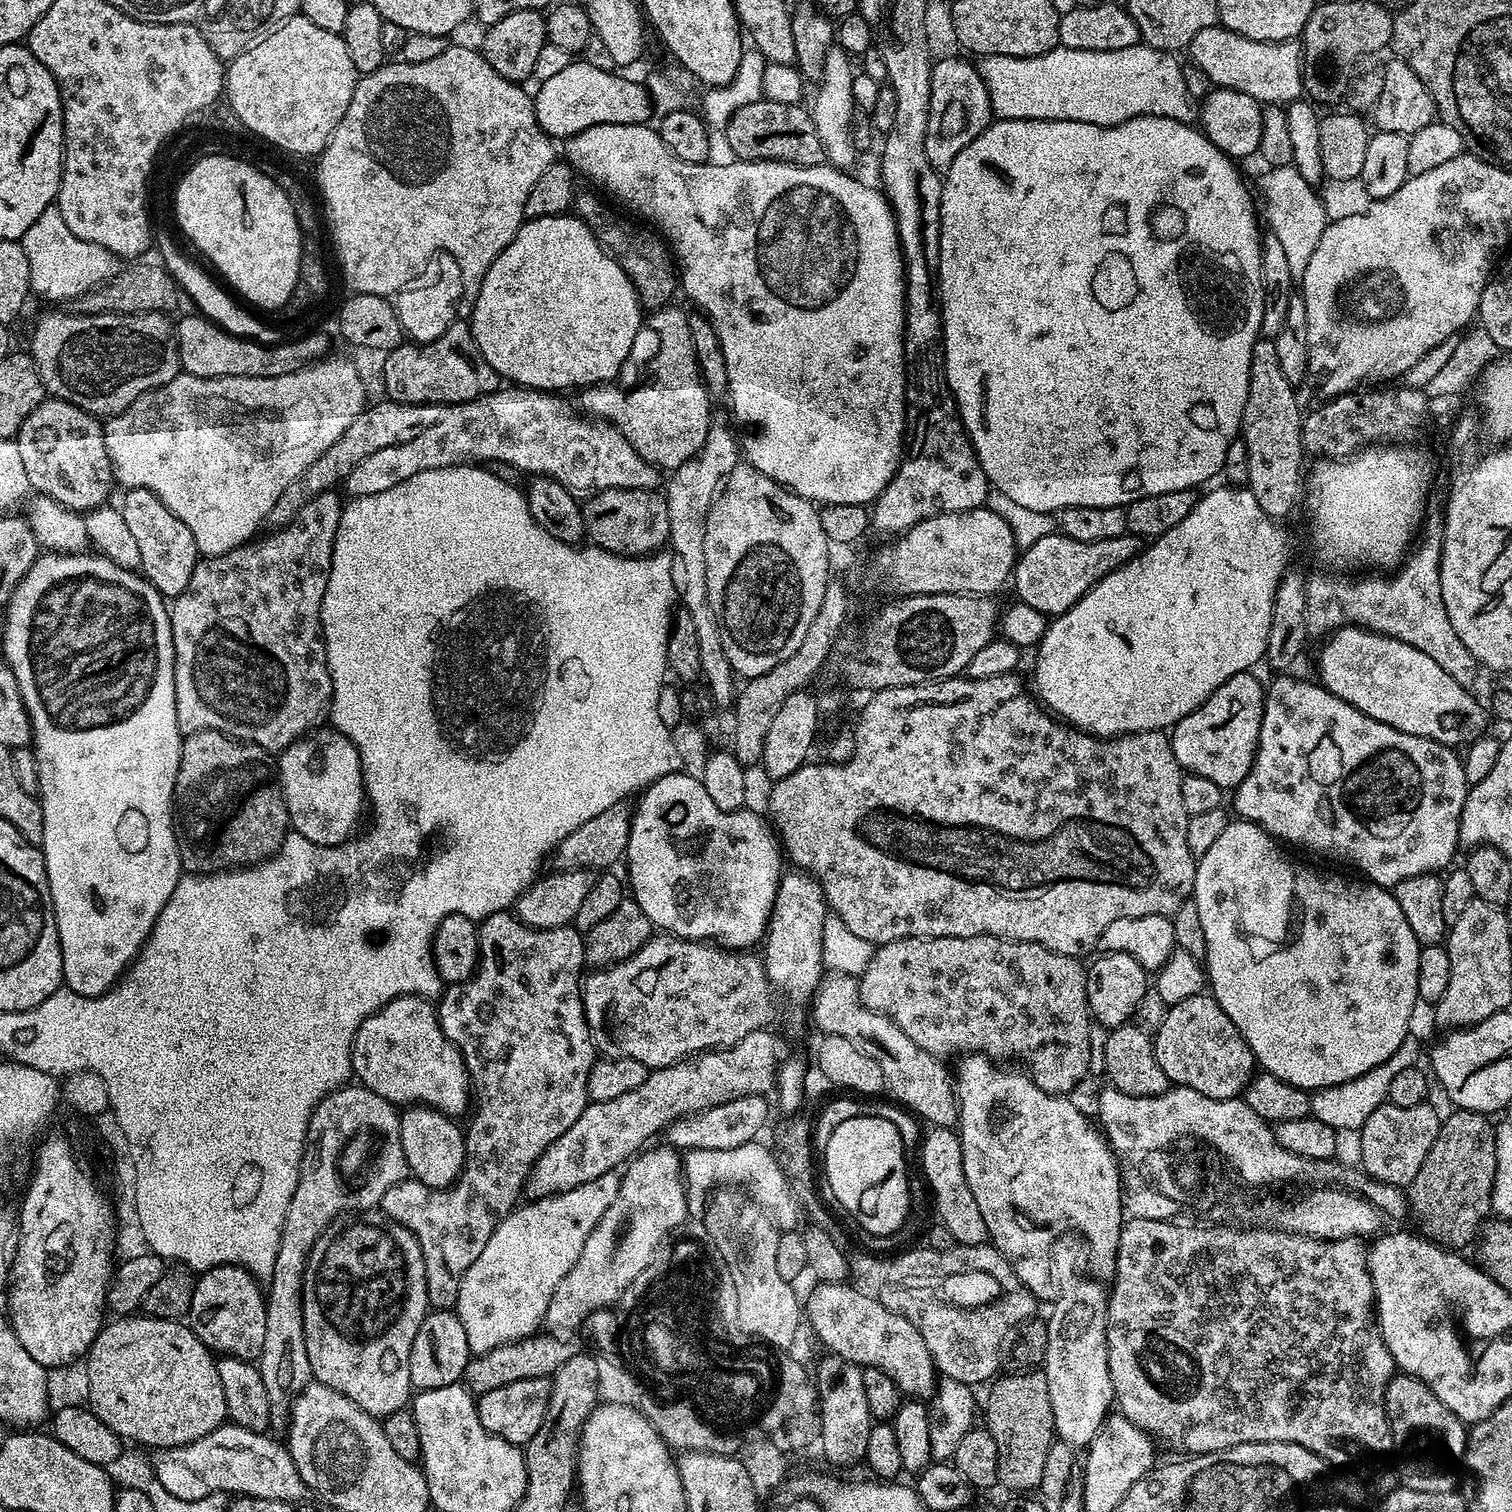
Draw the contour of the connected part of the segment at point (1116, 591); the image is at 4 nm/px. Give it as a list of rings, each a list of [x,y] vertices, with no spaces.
[[[1216,488],[1205,496],[1203,493],[1197,499],[1194,510],[1190,510],[1190,514],[1186,514],[1186,518],[1182,518],[1182,522],[1178,522],[1174,530],[1166,530],[1166,534],[1155,537],[1149,543],[1152,544],[1149,548],[1148,545],[1141,547],[1140,553],[1134,559],[1126,562],[1118,570],[1106,574],[1106,578],[1099,580],[1069,612],[1062,613],[1049,623],[1034,652],[1036,655],[1034,692],[1057,717],[1063,718],[1073,728],[1079,728],[1089,736],[1101,738],[1125,736],[1131,732],[1158,732],[1171,729],[1179,720],[1186,718],[1186,714],[1202,706],[1202,702],[1206,702],[1206,698],[1210,698],[1210,694],[1214,694],[1214,690],[1218,690],[1222,682],[1234,678],[1234,674],[1239,672],[1255,669],[1255,664],[1264,660],[1266,642],[1270,634],[1270,612],[1274,610],[1274,594],[1278,590],[1278,582],[1290,568],[1288,536],[1280,529],[1283,527],[1277,521],[1271,520],[1254,499],[1249,499],[1245,508],[1228,508],[1229,489],[1224,488]]]

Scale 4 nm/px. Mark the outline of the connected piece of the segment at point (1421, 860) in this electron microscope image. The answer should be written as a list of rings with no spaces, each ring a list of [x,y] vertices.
[[[1280,674],[1275,679],[1276,681],[1272,685],[1269,683],[1264,690],[1262,730],[1258,734],[1256,757],[1250,766],[1250,774],[1246,774],[1244,781],[1234,789],[1235,815],[1241,820],[1249,820],[1262,826],[1262,830],[1266,830],[1276,841],[1285,845],[1297,844],[1300,848],[1309,848],[1310,851],[1321,852],[1324,856],[1337,856],[1340,860],[1349,860],[1360,871],[1357,873],[1363,874],[1371,883],[1381,884],[1389,890],[1395,889],[1396,884],[1406,878],[1414,878],[1427,872],[1443,873],[1453,863],[1451,860],[1455,858],[1456,848],[1458,849],[1460,844],[1462,806],[1466,802],[1470,787],[1464,773],[1463,759],[1445,744],[1414,734],[1402,734],[1402,730],[1394,730],[1394,726],[1386,726],[1362,714],[1354,706],[1342,702],[1342,698],[1327,692],[1319,683],[1295,680],[1292,674]]]

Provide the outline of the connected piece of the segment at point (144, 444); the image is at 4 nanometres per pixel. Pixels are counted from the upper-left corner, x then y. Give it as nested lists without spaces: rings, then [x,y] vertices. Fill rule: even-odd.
[[[321,358],[278,378],[198,378],[181,374],[161,388],[142,394],[126,411],[111,417],[104,424],[104,441],[115,483],[124,484],[125,489],[145,488],[158,494],[158,498],[166,502],[166,510],[170,510],[174,518],[182,518],[182,522],[186,522],[190,534],[194,534],[196,550],[201,557],[221,556],[249,543],[261,531],[260,523],[263,525],[267,521],[270,510],[274,510],[274,502],[278,502],[278,497],[282,495],[282,490],[286,490],[286,486],[290,486],[290,482],[294,482],[294,478],[298,478],[298,474],[302,474],[306,466],[322,458],[322,454],[326,454],[326,450],[330,450],[330,446],[334,446],[334,442],[342,438],[346,426],[350,426],[350,422],[354,422],[354,418],[358,418],[360,411],[366,407],[364,384],[360,381],[359,370],[348,360],[328,359]]]

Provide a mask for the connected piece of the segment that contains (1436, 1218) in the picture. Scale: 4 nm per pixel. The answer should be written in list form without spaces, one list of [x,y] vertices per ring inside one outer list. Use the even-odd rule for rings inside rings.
[[[1452,1110],[1440,1122],[1438,1138],[1422,1162],[1422,1170],[1414,1174],[1414,1182],[1406,1185],[1408,1207],[1413,1217],[1424,1223],[1423,1235],[1427,1239],[1449,1249],[1464,1250],[1468,1243],[1477,1239],[1482,1225],[1492,1212],[1492,1187],[1496,1173],[1496,1129],[1493,1121],[1483,1112]]]

